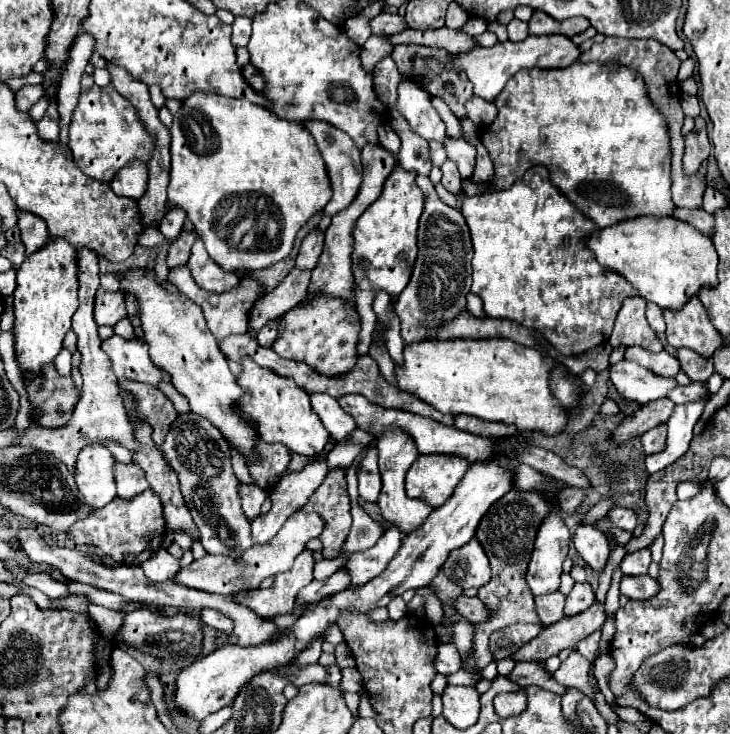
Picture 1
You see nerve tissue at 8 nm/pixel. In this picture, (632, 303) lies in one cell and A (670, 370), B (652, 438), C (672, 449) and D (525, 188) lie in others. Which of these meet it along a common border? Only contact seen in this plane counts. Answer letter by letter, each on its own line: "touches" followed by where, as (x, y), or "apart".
A: touches (646, 348)
B: apart
C: apart
D: touches (617, 314)

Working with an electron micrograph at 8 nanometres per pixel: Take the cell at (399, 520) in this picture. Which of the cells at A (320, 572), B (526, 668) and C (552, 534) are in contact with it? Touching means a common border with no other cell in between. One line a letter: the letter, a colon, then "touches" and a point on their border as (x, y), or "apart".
A: apart
B: apart
C: apart

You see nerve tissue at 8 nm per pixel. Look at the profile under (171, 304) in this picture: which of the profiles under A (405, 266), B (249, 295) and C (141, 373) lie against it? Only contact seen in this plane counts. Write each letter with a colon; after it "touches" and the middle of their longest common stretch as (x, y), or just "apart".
A: apart
B: touches (197, 305)
C: touches (155, 362)

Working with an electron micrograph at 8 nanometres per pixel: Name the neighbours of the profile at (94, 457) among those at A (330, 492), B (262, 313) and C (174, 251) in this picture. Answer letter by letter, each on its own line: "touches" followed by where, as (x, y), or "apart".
A: apart
B: apart
C: apart

